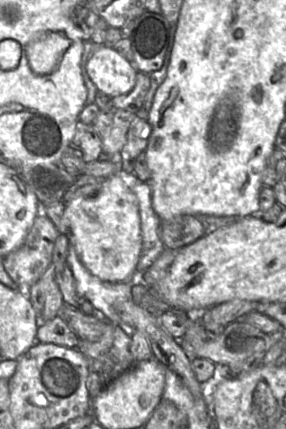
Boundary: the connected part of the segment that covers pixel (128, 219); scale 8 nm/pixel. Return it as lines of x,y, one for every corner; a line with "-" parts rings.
119,174
104,179
101,189
91,197
79,197
65,205
64,216
67,219
70,244
74,245
76,253
87,270
105,282
118,283
130,280
135,276
139,260
142,235
138,199
129,186
127,178

